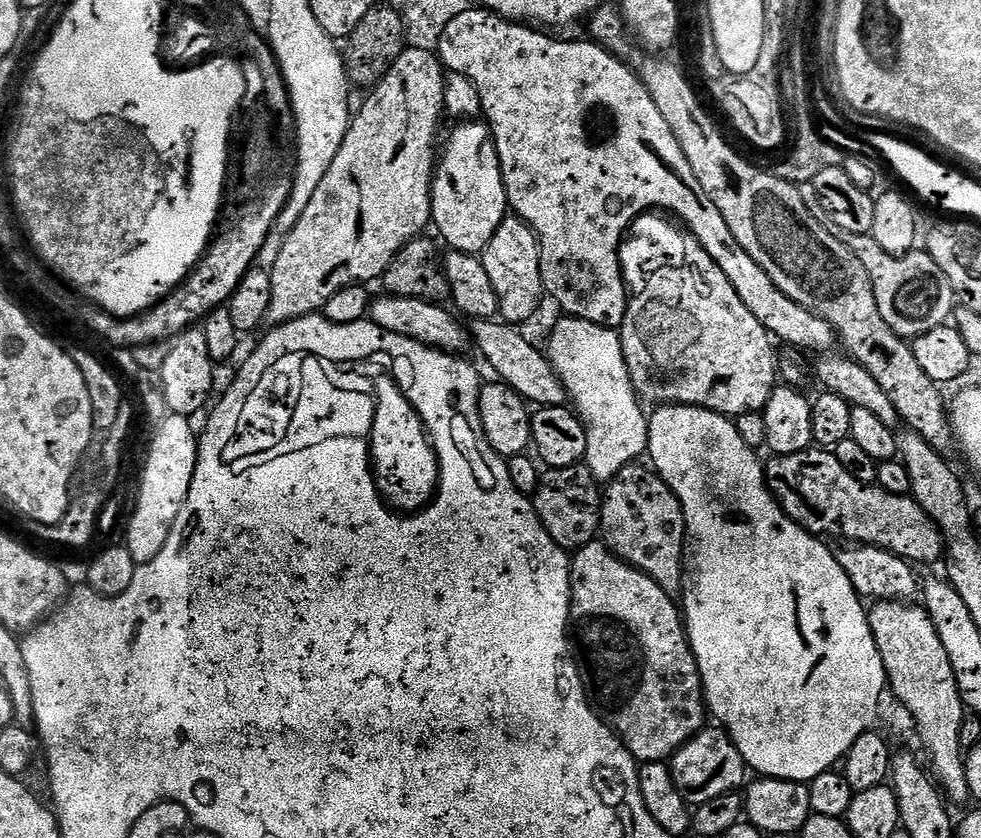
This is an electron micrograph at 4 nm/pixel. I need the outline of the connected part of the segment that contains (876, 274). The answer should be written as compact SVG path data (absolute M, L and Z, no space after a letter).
M839 233L842 246L866 266L866 274L870 274L870 282L874 286L874 298L878 302L878 314L886 318L886 326L894 330L894 334L911 342L917 336L926 334L926 330L934 330L938 326L948 324L954 312L954 293L950 282L938 270L938 262L930 258L926 250L913 250L904 256L891 256L874 242L871 234Z

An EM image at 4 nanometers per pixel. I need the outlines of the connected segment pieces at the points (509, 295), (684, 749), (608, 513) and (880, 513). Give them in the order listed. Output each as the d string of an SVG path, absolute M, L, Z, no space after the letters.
M515 214L505 216L494 238L485 246L482 259L496 295L499 319L511 326L524 326L520 324L526 323L539 310L540 299L546 296L540 269L540 244L534 230Z
M719 726L705 727L694 738L687 740L671 756L670 767L674 786L678 786L678 794L682 794L682 798L690 806L739 793L746 784L746 765L742 754L727 732Z
M636 467L623 468L603 489L599 535L608 551L676 594L684 586L684 511L664 477Z
M815 446L807 452L772 456L769 461L766 479L772 496L792 521L813 536L841 536L839 539L844 542L873 544L917 565L932 564L939 556L941 559L944 537L911 495L890 494L878 486L858 482L842 470L842 462L835 454Z

